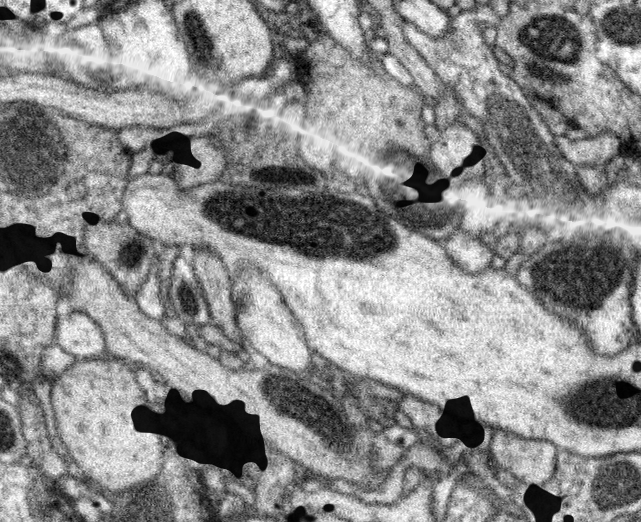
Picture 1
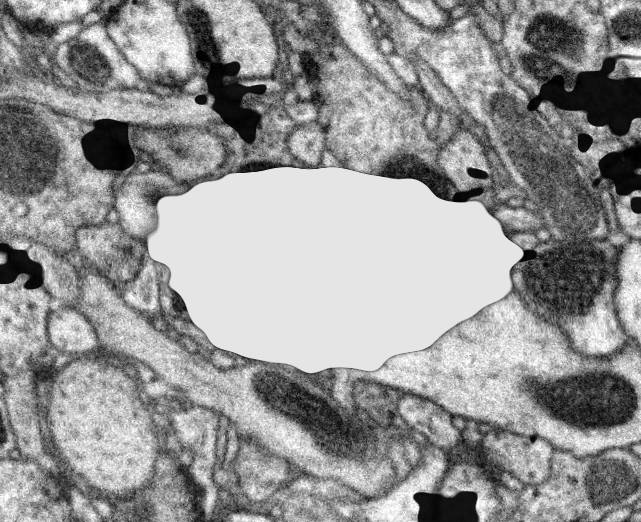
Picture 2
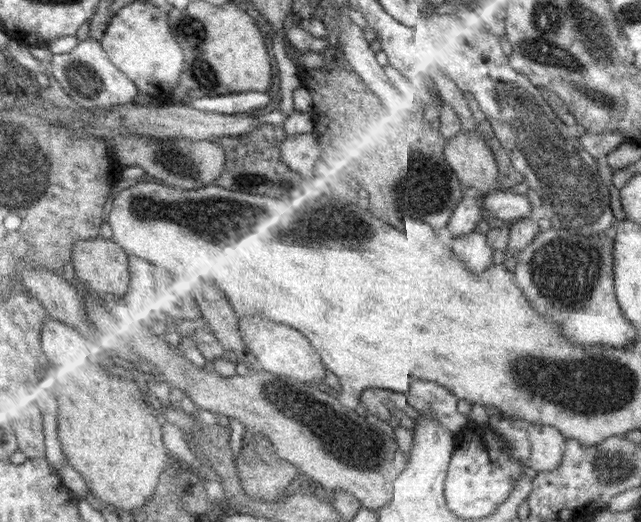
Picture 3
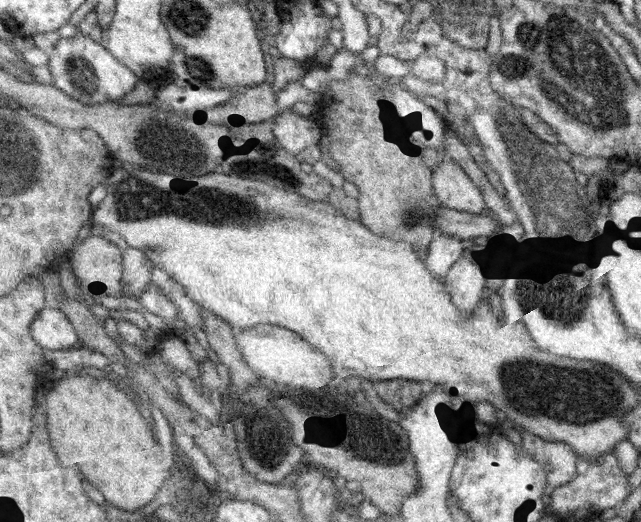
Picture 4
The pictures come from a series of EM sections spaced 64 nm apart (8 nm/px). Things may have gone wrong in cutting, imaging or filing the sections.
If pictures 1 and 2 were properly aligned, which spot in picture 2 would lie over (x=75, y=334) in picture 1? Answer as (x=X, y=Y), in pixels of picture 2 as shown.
(x=67, y=332)

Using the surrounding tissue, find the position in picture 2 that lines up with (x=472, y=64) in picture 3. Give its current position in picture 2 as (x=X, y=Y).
(x=467, y=78)

